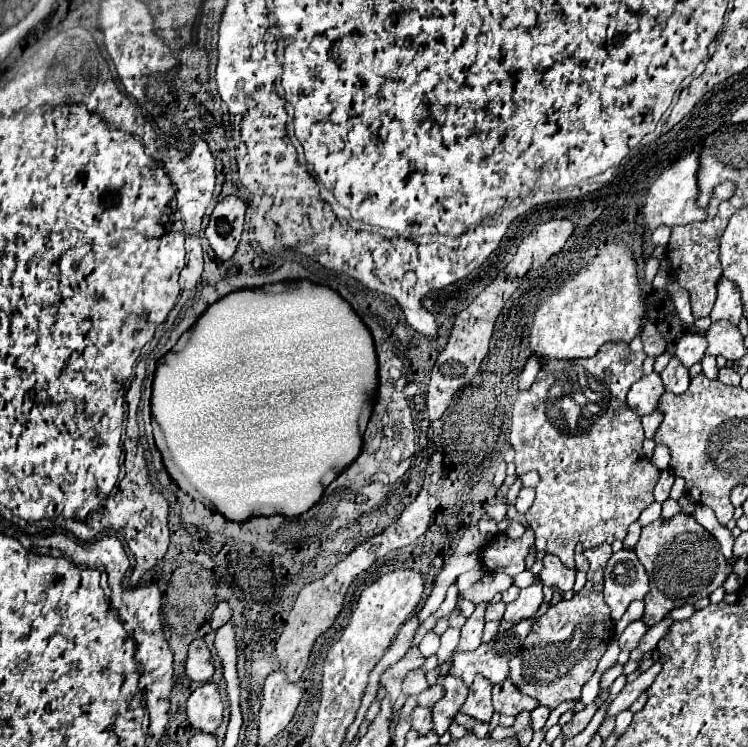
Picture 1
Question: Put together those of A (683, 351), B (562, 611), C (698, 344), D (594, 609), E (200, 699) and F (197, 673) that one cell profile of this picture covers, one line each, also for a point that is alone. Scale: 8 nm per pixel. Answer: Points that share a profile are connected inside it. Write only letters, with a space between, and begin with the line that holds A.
A C
B D
E
F

